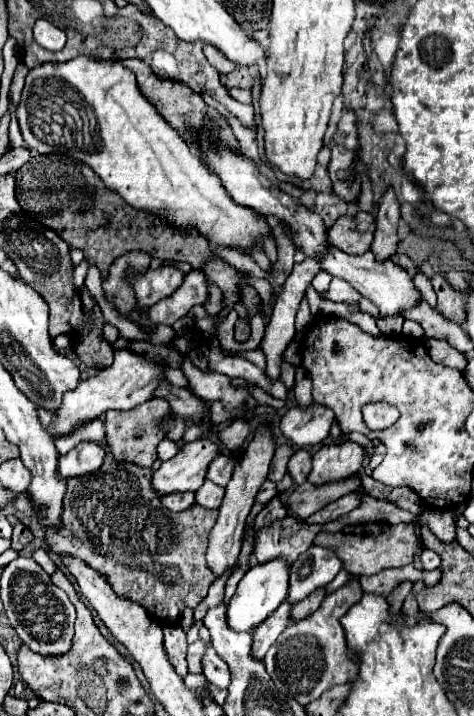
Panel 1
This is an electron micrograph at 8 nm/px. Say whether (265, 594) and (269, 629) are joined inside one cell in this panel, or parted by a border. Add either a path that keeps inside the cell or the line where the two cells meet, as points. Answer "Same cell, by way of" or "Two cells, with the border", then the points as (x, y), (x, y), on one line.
Two cells, with the border (251, 633), (254, 628), (258, 627), (258, 624), (269, 619), (282, 602), (286, 601)

